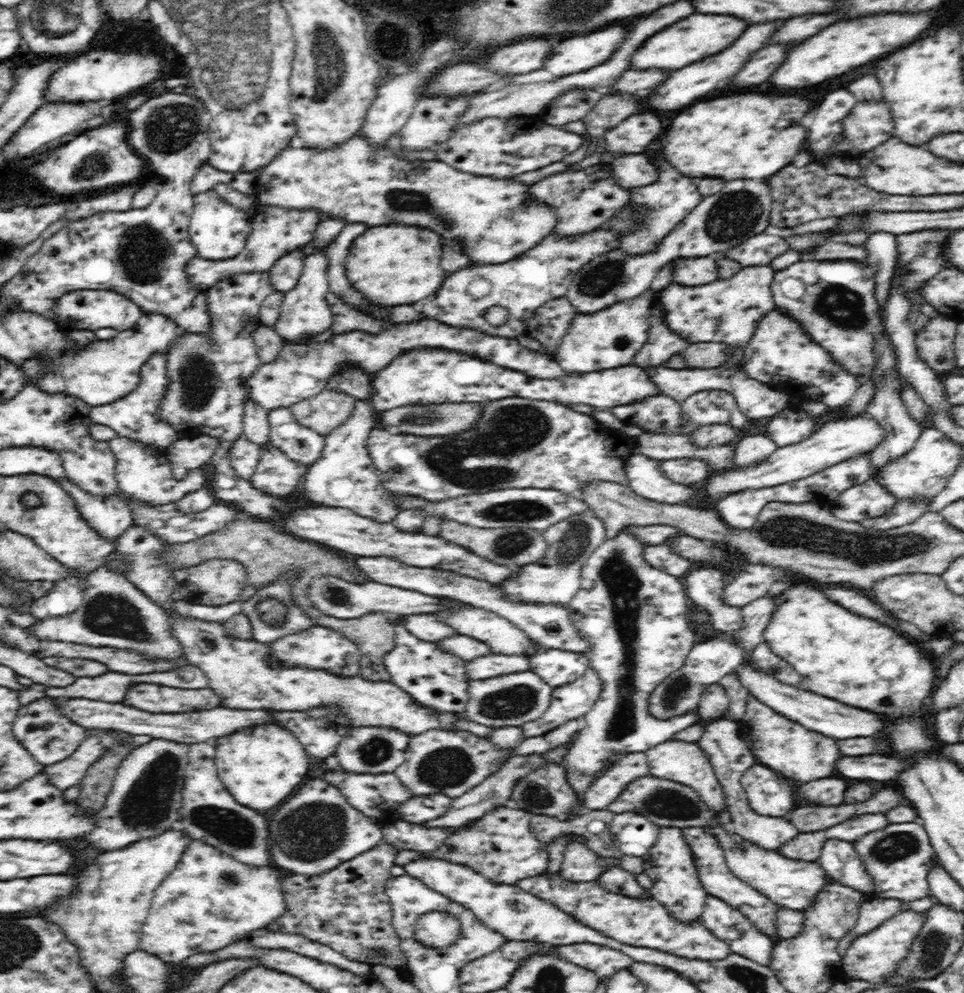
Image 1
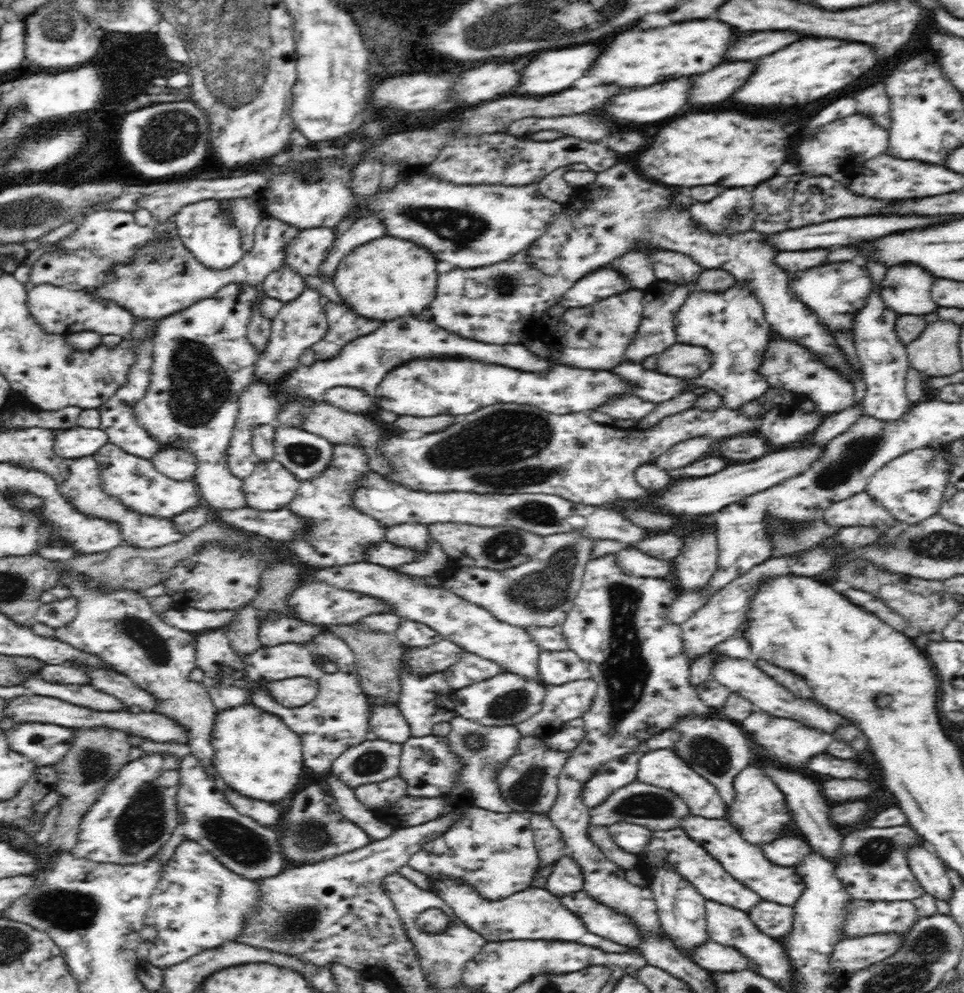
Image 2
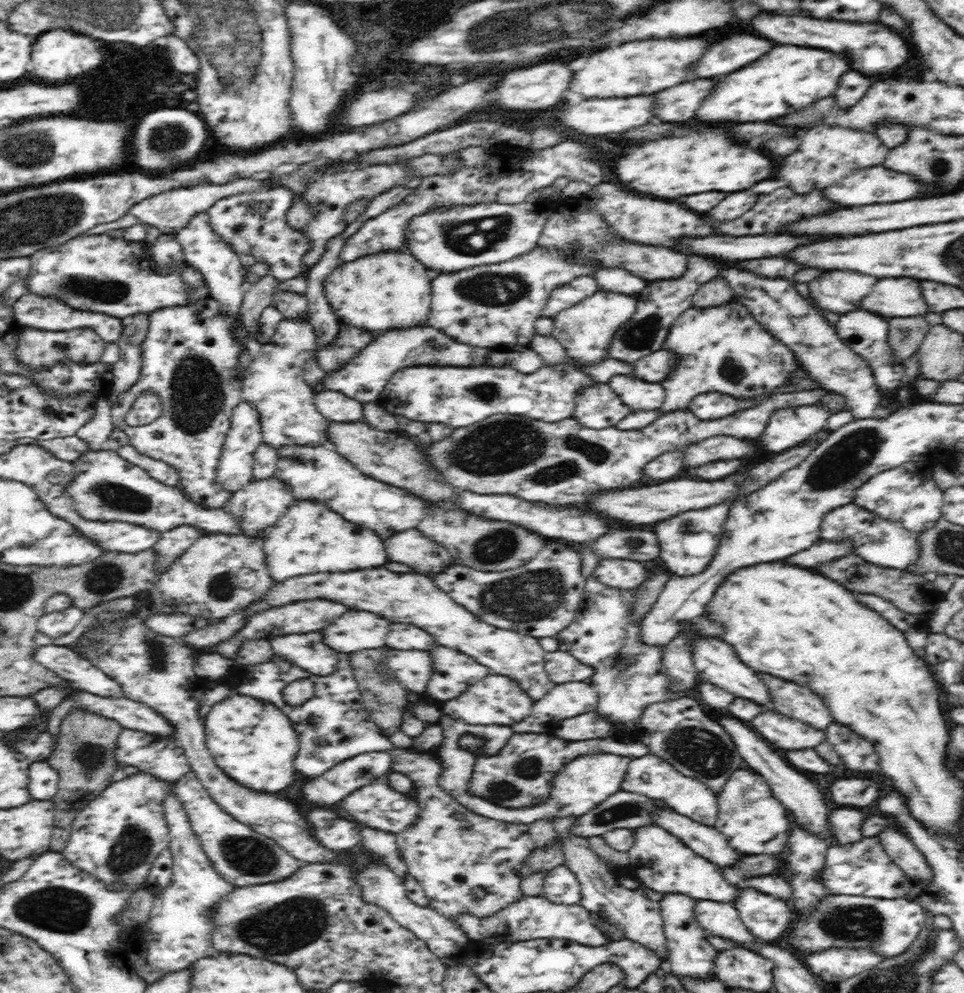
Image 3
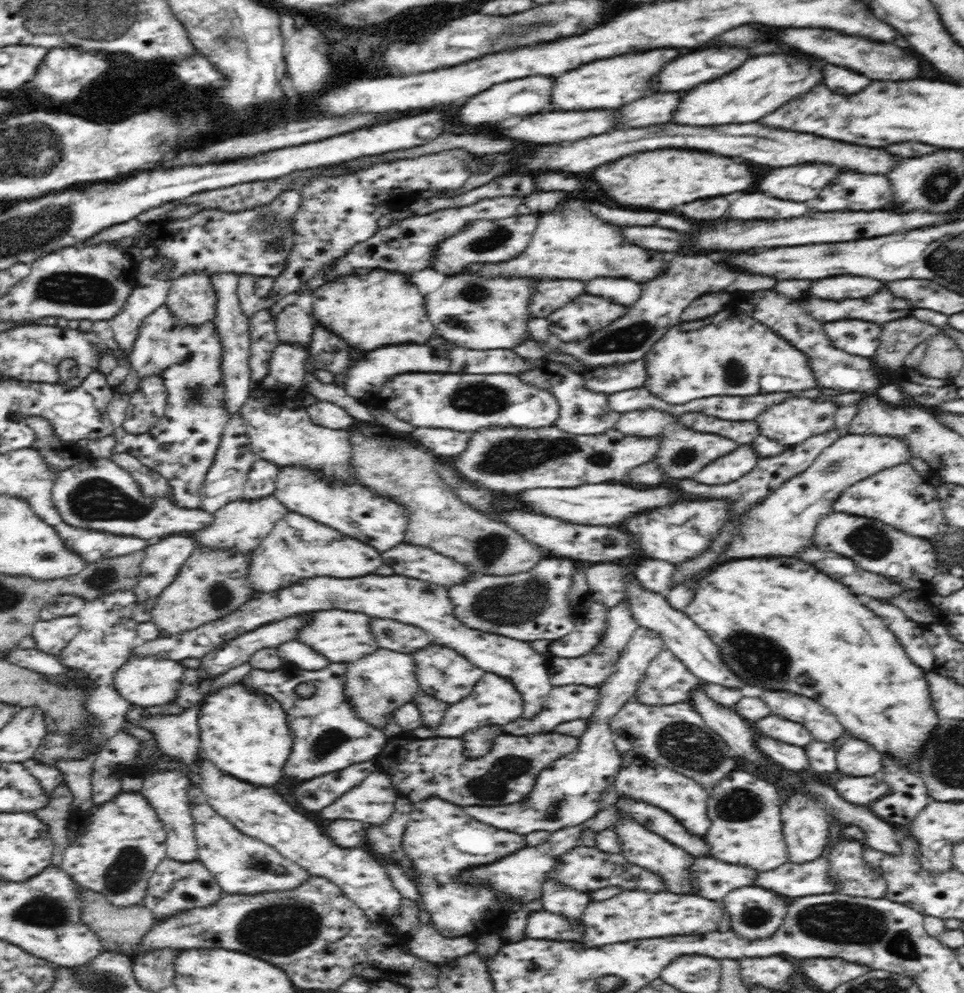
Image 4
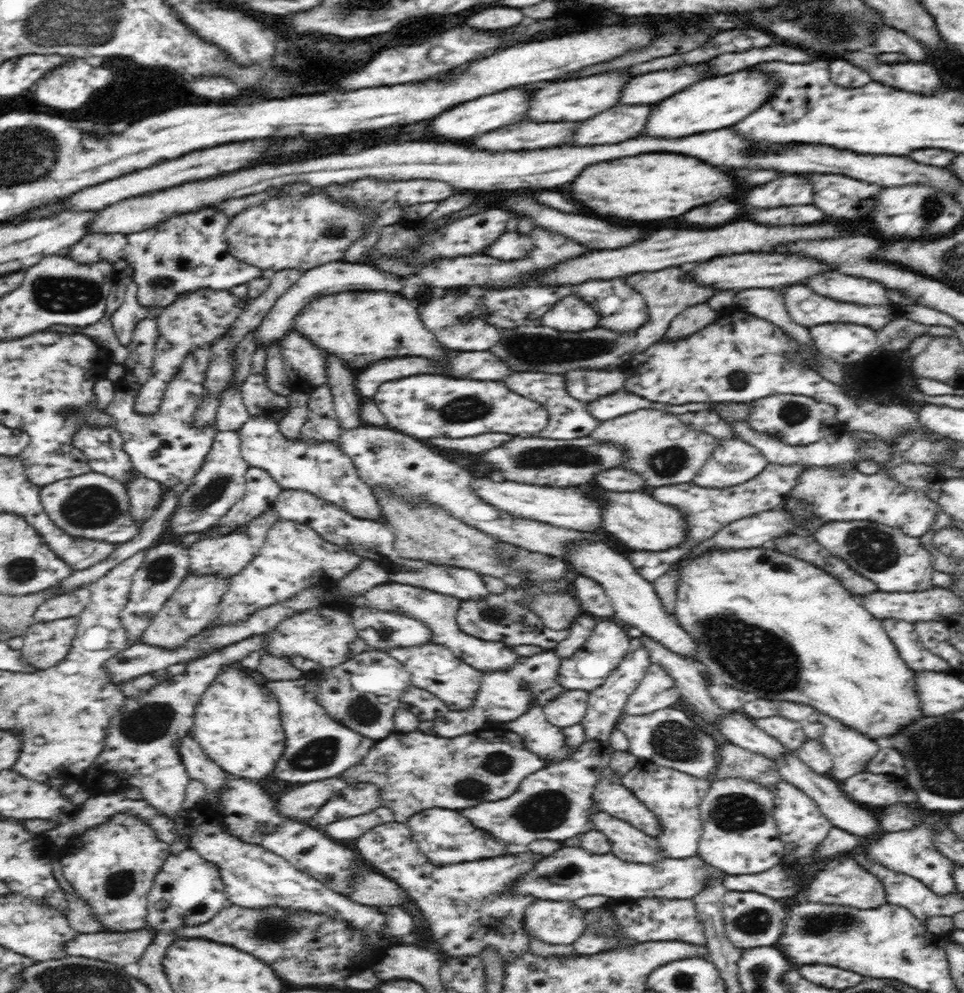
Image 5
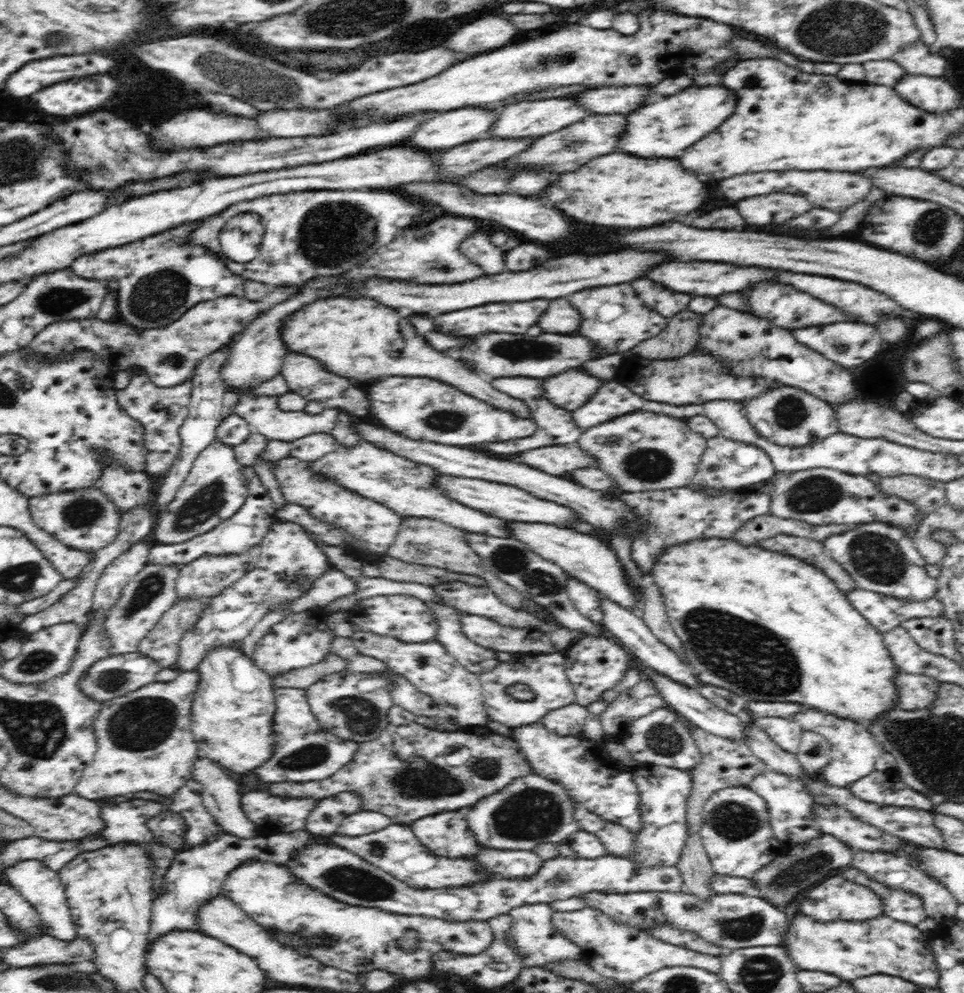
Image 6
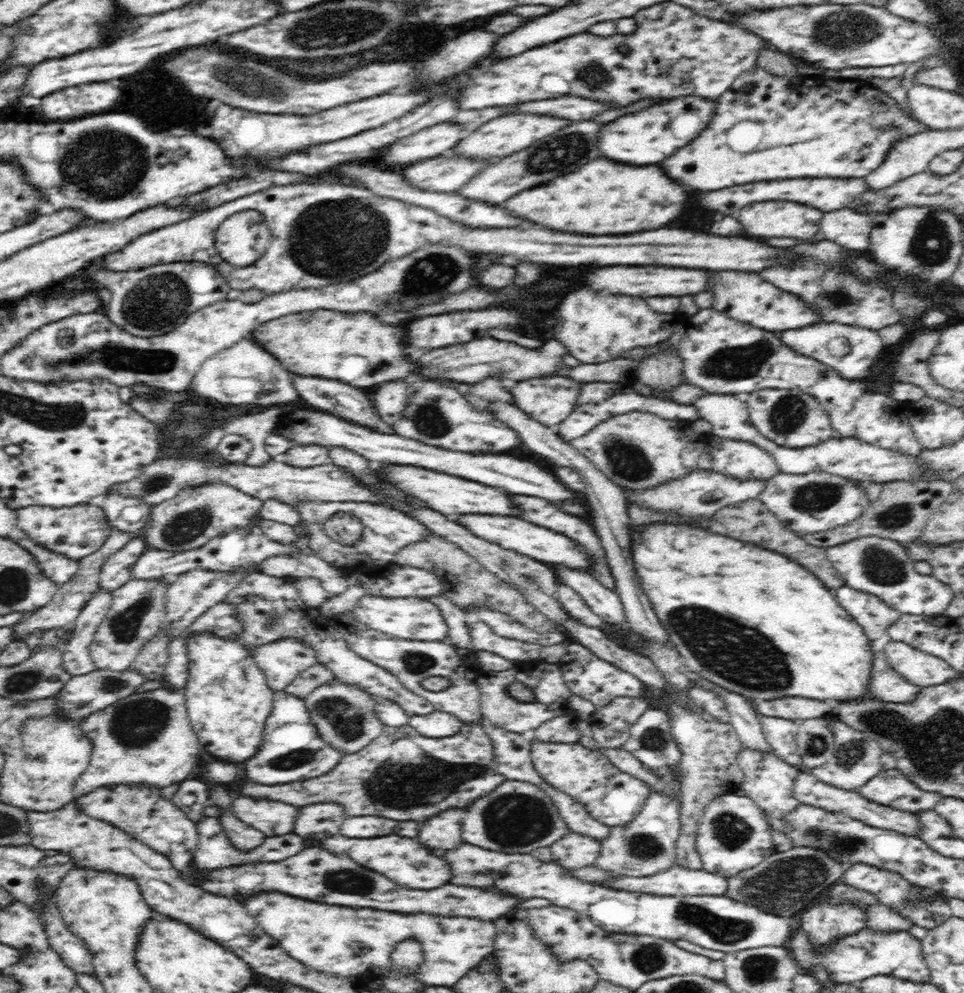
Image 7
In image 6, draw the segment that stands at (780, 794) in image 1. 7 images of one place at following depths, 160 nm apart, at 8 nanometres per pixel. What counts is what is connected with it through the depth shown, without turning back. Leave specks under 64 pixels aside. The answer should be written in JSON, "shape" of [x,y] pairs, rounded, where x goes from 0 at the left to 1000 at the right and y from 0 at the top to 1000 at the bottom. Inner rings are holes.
{"shape":[[[757,792],[741,798],[730,811],[729,829],[725,842],[737,863],[742,879],[776,883],[817,858],[814,848],[808,847],[799,832],[795,807],[775,792]]]}

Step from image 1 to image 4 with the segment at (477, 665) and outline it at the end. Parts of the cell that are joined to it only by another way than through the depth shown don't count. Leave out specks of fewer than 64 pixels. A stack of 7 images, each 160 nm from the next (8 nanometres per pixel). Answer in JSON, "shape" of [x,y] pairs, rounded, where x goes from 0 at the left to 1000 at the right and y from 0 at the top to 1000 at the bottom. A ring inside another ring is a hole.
{"shape":[[[454,649],[434,655],[434,657],[427,658],[427,662],[433,668],[430,677],[436,694],[465,709],[471,709],[471,707],[477,707],[479,703],[483,703],[490,697],[492,689],[502,681],[502,677],[498,673],[488,669],[483,663],[475,661],[475,657],[471,657],[467,653],[459,653]]]}

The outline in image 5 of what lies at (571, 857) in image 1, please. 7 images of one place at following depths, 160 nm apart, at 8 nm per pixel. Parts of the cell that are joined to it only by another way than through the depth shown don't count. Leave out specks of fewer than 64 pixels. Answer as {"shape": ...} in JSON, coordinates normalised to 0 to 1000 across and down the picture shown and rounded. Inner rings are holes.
{"shape":[[[556,905],[545,916],[543,935],[562,949],[594,952],[608,935],[606,920],[591,906]]]}

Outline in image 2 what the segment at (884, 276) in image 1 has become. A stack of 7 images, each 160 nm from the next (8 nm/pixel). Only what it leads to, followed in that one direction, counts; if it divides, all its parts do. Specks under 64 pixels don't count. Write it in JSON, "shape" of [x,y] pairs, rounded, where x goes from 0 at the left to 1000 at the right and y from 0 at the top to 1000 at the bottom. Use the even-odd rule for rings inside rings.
{"shape":[[[900,264],[898,270],[905,276],[907,290],[905,290],[897,309],[890,314],[890,318],[885,320],[883,330],[884,342],[899,389],[894,410],[898,418],[910,423],[929,425],[946,409],[939,394],[941,375],[945,367],[941,360],[940,349],[934,344],[928,331],[928,324],[933,316],[923,312],[916,305],[912,295],[915,290],[913,284],[915,284],[921,270],[913,268],[913,266],[907,266],[907,264]]]}

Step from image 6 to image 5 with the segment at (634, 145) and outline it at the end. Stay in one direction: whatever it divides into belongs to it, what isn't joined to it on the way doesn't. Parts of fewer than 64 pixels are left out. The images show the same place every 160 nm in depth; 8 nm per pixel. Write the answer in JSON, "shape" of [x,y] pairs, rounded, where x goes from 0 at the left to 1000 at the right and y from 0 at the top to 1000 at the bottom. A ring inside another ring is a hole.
{"shape":[[[761,73],[757,77],[745,77],[737,81],[726,81],[712,91],[695,97],[693,101],[686,101],[678,107],[670,131],[666,131],[666,137],[678,137],[678,139],[712,139],[718,135],[728,135],[737,131],[747,131],[753,127],[759,127],[774,119],[778,113],[782,113],[786,107],[790,107],[804,89],[808,86],[806,81],[795,79],[790,73]]]}

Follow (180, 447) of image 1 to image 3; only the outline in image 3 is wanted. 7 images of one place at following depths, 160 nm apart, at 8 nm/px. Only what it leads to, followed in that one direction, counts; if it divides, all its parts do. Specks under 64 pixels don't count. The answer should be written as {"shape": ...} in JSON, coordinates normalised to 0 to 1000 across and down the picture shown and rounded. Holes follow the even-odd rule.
{"shape":[[[135,447],[126,449],[121,456],[129,463],[134,463],[137,467],[148,471],[154,479],[160,480],[160,483],[168,487],[182,489],[186,486],[186,479],[182,471],[168,465],[168,463],[148,458]]]}

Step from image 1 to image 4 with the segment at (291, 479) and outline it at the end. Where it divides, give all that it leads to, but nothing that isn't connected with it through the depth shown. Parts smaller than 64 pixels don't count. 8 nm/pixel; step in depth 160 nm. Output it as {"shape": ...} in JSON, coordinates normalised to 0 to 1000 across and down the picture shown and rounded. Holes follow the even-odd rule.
{"shape":[[[276,499],[270,504],[245,504],[239,509],[230,510],[222,519],[222,524],[212,532],[201,535],[202,550],[213,550],[221,554],[250,554],[262,556],[266,551],[280,538],[284,529],[299,516],[298,512],[284,499]]]}

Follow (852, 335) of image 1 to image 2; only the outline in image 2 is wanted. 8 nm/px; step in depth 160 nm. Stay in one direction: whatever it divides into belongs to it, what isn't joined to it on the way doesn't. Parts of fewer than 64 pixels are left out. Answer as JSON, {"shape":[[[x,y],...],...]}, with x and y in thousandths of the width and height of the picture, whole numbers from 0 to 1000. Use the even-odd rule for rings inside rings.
{"shape":[[[873,264],[873,266],[840,270],[832,276],[828,274],[828,280],[820,284],[820,290],[828,301],[853,320],[855,328],[859,328],[857,331],[864,336],[872,331],[883,332],[885,320],[890,318],[890,314],[897,309],[905,294],[905,280],[896,270],[892,270],[884,264]]]}

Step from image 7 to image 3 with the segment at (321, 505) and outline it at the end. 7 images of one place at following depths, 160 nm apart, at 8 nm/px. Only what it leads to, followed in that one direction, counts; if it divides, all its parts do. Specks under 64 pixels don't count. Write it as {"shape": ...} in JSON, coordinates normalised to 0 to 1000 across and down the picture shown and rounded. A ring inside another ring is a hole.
{"shape":[[[321,318],[294,320],[286,328],[280,343],[272,346],[250,383],[249,404],[262,407],[272,426],[272,441],[278,449],[337,449],[342,448],[338,433],[341,425],[330,415],[326,407],[326,392],[315,383],[315,367],[326,361],[329,351],[326,331],[318,322]]]}

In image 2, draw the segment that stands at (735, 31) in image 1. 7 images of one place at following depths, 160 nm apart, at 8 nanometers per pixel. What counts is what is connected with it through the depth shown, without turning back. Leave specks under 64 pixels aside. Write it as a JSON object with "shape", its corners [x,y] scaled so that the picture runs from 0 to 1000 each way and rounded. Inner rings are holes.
{"shape":[[[718,20],[691,28],[647,32],[620,55],[610,73],[622,79],[622,86],[640,85],[644,89],[663,90],[739,70],[749,62],[751,52],[761,40],[766,40],[766,36],[761,38],[761,30],[743,20]]]}

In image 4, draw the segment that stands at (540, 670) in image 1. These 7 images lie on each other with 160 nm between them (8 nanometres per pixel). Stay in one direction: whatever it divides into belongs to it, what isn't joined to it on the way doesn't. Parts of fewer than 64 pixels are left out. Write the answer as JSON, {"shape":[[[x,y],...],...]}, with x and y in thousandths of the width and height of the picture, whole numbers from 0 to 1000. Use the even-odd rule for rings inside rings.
{"shape":[[[648,605],[639,608],[639,610],[634,612],[633,616],[631,616],[631,630],[629,630],[629,636],[624,639],[624,647],[620,649],[620,653],[618,653],[614,659],[602,662],[600,665],[574,661],[566,665],[572,690],[582,691],[598,689],[612,692],[624,690],[629,686],[629,683],[631,683],[633,679],[636,679],[640,673],[641,664],[648,655],[649,649],[652,647],[655,640],[660,637],[662,632],[658,621],[656,621],[652,608]]]}

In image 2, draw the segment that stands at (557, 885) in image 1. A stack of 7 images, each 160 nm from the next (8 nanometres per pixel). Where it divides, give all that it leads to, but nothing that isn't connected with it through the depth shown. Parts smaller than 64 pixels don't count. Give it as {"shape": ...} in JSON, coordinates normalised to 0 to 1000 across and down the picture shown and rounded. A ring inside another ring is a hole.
{"shape":[[[606,897],[585,902],[583,908],[589,916],[593,916],[595,920],[600,920],[604,924],[604,928],[608,931],[608,935],[612,939],[627,943],[639,951],[647,951],[647,953],[656,953],[656,955],[662,953],[664,943],[662,943],[660,933],[654,931],[654,926],[649,922],[614,906],[612,901],[606,900]],[[737,947],[728,953],[718,955],[716,966],[735,979],[768,979],[768,977],[786,978],[786,972],[776,967],[766,956]]]}

